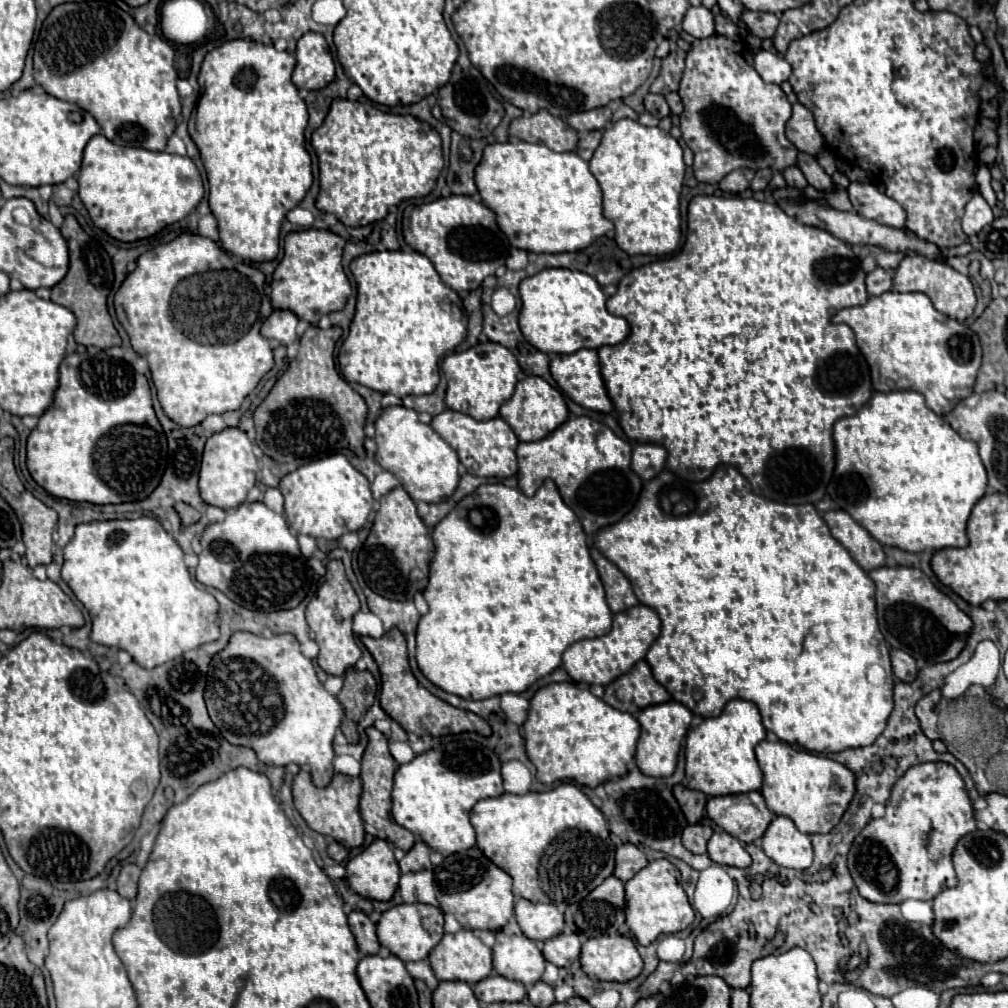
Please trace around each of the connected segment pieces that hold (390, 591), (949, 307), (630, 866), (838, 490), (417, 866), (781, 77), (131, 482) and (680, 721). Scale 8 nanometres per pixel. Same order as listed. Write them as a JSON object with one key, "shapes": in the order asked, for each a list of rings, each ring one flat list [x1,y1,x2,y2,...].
{"shapes":[[[398,486,380,498,374,526,358,554,364,582,388,600,412,600,416,592,424,592,428,586,434,550,434,540,430,538,428,526,418,516,414,500,402,486]],[[908,254,894,274,894,290,896,292,924,292,930,296,932,304,944,312,950,318,956,318,958,322,964,322,972,316,976,308,976,294,970,278,946,262,940,262,936,258,926,258,922,254]],[[620,844,616,848,616,870,614,870,614,876,620,878,622,882,628,882,646,864,648,864,646,856,634,844]],[[876,392,854,416,834,424,836,470,828,486,838,508,850,512,880,544,906,552,966,548,966,524,974,504,986,494,986,470,972,440,960,438,952,426,934,414,920,392]],[[416,842,414,848,410,852,406,852,406,856,400,860,400,870,402,874,408,872,418,872,418,870,432,870,432,862,430,862,430,848,426,842]],[[760,50,754,56,754,68,768,84,782,84,792,74,792,68,786,62,786,58,778,52,768,52,768,50]],[[104,350,74,352,62,360,60,386,54,394,54,404,40,416,38,426,28,436,26,464,32,478,44,490,58,498,90,504,146,500,162,480,166,456,166,436,152,408,152,390,144,374,138,374,130,364,108,356]],[[670,700,664,704,654,704,640,712,638,722,642,726,642,734,640,734,638,748,636,748,636,764,646,776,664,778,674,772,682,740,686,738,686,732,690,730,692,718,694,718,694,714,690,712,690,708,686,708,684,704,678,704,676,700]]]}

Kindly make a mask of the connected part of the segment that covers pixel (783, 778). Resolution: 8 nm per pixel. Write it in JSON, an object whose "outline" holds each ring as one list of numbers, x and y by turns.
{"outline":[[768,740,756,746,756,758,764,772,760,794,764,796,770,812,792,818,796,828,806,834,826,834,842,820,856,792,856,780,850,768,832,758,800,750,786,742]]}

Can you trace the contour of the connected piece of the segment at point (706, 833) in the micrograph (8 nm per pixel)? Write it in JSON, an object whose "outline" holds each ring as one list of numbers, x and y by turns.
{"outline":[[694,824,686,826,682,832,682,844,692,852,692,854,706,854,706,844,712,836,712,828,708,824]]}

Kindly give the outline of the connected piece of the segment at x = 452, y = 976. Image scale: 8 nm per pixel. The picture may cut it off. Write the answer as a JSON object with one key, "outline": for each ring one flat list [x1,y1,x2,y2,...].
{"outline":[[472,930,444,934,428,958,438,980,476,984,492,972,492,950]]}

